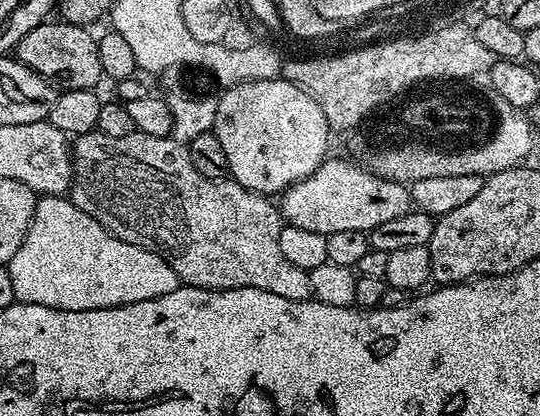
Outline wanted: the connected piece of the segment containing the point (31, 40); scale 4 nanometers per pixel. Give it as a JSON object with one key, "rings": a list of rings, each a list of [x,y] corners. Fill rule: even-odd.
{"rings":[[[62,19],[42,21],[40,25],[33,27],[33,31],[29,31],[29,35],[19,40],[17,59],[60,90],[95,89],[98,81],[104,80],[104,75],[101,55],[97,55],[99,42],[96,34],[93,35],[91,32],[90,28]]]}

